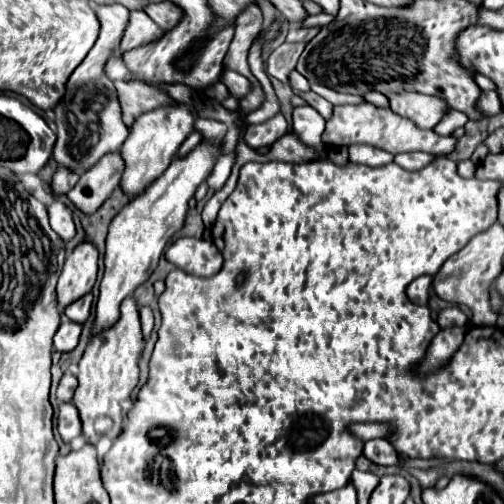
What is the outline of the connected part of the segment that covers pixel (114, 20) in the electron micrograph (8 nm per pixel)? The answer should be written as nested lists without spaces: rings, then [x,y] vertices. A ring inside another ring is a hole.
[[[93,5],[93,11],[99,17],[101,33],[93,49],[81,61],[81,65],[71,73],[67,81],[67,91],[59,105],[55,107],[55,123],[57,123],[57,143],[53,149],[53,159],[57,165],[67,167],[77,173],[85,173],[91,169],[103,155],[115,153],[121,149],[123,141],[129,135],[129,129],[121,121],[121,107],[117,101],[117,93],[113,83],[105,77],[103,65],[111,57],[111,49],[119,47],[121,35],[125,31],[125,21],[129,19],[129,11],[123,5]],[[85,119],[93,121],[99,133],[99,141],[85,141]]]

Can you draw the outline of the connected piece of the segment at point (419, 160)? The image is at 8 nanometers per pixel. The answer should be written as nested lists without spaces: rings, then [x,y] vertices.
[[[401,153],[401,155],[395,155],[395,163],[401,165],[403,169],[409,169],[409,171],[417,171],[421,167],[427,165],[427,161],[431,161],[433,155],[427,155],[427,153]]]

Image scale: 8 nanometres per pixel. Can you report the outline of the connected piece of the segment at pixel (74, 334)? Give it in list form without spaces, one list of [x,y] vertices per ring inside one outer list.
[[[61,317],[61,325],[53,337],[53,345],[57,351],[73,351],[79,343],[81,325],[69,321],[67,317]]]

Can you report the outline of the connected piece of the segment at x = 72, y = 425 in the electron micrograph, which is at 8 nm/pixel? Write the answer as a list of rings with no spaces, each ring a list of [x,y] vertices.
[[[63,403],[59,407],[57,431],[63,439],[63,443],[71,443],[77,435],[81,435],[81,421],[77,417],[77,407],[73,403]]]

